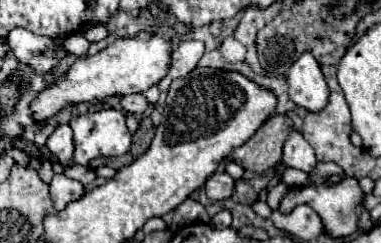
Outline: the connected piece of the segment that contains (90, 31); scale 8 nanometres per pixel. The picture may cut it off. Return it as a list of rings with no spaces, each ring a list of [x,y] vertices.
[[[91,26],[83,32],[83,36],[89,40],[89,42],[97,42],[97,40],[103,40],[105,36],[109,34],[109,30],[105,26]]]

